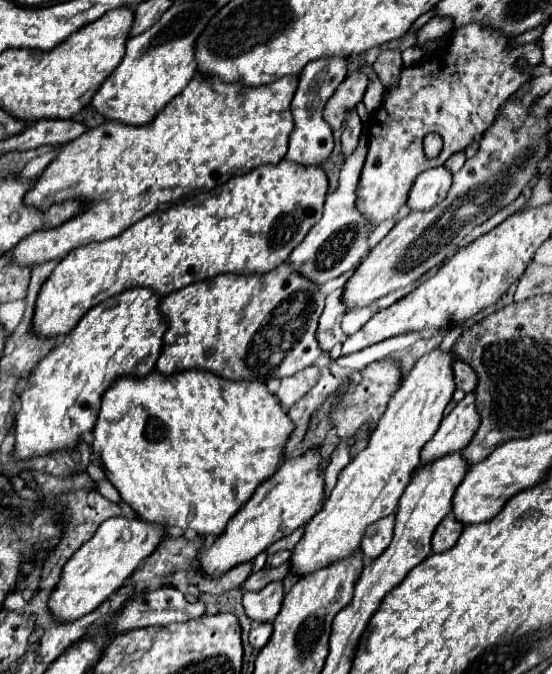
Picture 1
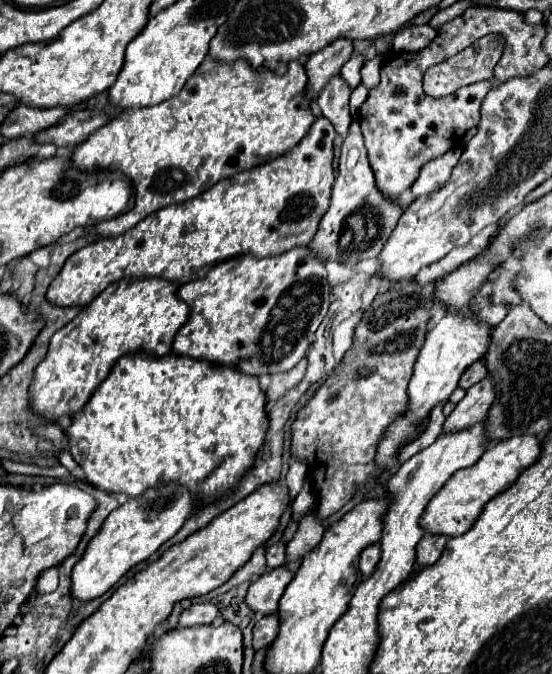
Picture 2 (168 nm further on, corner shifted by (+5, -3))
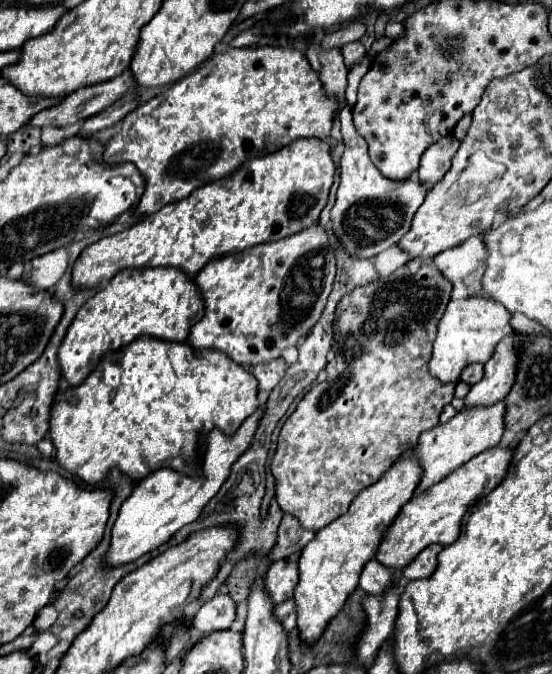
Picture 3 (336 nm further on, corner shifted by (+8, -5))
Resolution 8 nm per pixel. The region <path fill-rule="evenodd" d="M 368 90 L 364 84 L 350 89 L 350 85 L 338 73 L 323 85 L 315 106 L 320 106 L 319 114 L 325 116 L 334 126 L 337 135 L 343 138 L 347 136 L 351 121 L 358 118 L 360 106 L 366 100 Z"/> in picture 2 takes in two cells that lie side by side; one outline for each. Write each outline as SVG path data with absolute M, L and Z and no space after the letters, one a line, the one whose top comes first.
M338 73L323 85L315 103L316 108L317 105L320 106L319 114L331 122L337 135L342 138L347 136L350 123L354 119L349 107L351 92L350 85Z
M360 84L359 86L356 86L356 88L352 89L349 99L351 117L358 118L360 106L362 106L362 103L366 100L368 90L369 89L366 88L364 84Z

